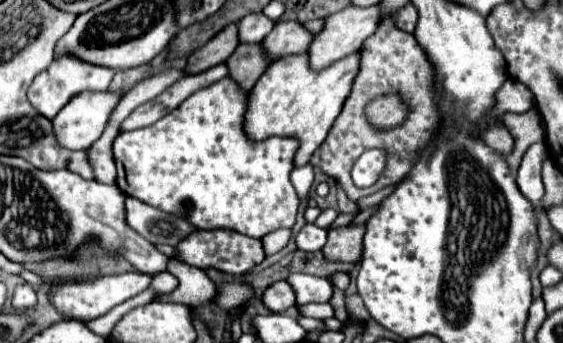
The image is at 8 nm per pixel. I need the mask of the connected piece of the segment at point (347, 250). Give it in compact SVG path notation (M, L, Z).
M365 223L331 227L327 245L321 249L323 257L327 261L359 263L363 255L363 235L365 235Z

